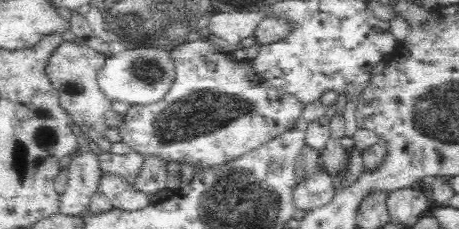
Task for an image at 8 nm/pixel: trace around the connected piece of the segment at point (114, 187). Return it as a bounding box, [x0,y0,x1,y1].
[99,173,150,211]

